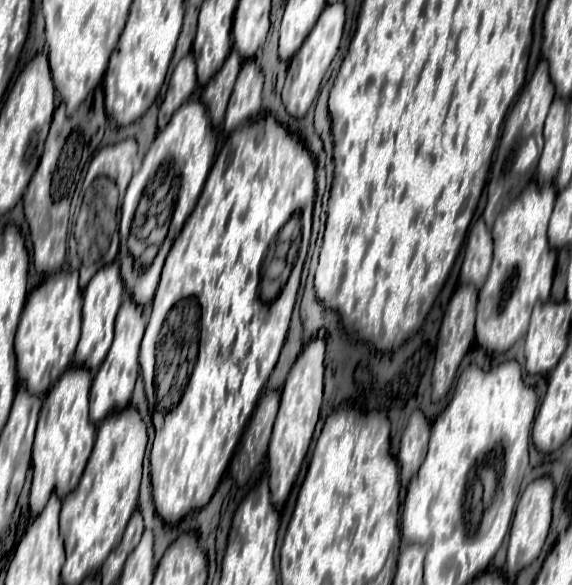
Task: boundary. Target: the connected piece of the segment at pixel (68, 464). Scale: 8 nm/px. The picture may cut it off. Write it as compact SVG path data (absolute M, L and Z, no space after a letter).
M68 367L62 373L62 379L50 387L46 399L42 403L42 411L38 417L36 437L34 437L34 451L32 451L32 489L30 489L30 513L36 515L48 501L52 489L56 489L58 497L68 495L90 457L96 427L88 419L88 391L90 391L92 375L86 367Z

